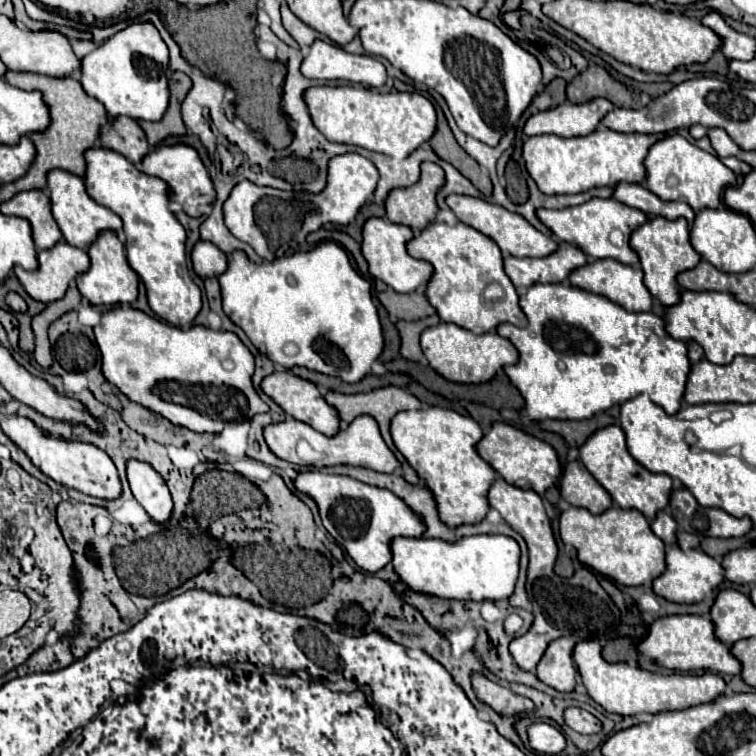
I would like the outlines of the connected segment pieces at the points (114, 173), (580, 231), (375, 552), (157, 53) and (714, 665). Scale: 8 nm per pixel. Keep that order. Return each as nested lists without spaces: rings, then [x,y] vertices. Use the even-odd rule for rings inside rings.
[[[104,147],[88,149],[86,163],[88,171],[84,181],[88,195],[96,203],[112,209],[124,221],[128,263],[146,285],[150,309],[166,323],[180,329],[188,329],[202,309],[202,291],[190,277],[186,265],[188,237],[182,223],[170,211],[168,183],[158,177],[146,175],[124,155],[118,155],[116,151]]]
[[[590,199],[588,203],[582,203],[582,205],[576,205],[576,207],[566,207],[566,209],[538,209],[538,217],[540,221],[550,227],[550,231],[562,241],[562,243],[570,243],[570,245],[576,245],[578,249],[582,249],[586,255],[594,257],[594,259],[616,259],[616,261],[622,261],[626,265],[638,265],[640,259],[636,255],[634,249],[630,249],[630,233],[644,225],[648,215],[638,211],[638,209],[632,209],[616,199]],[[614,229],[620,229],[624,233],[624,245],[622,247],[616,247],[610,243],[610,231]]]
[[[304,471],[294,479],[296,491],[312,497],[320,509],[320,517],[328,533],[340,547],[348,551],[352,561],[368,571],[376,573],[390,563],[390,543],[394,537],[416,537],[420,539],[426,531],[422,519],[410,511],[410,507],[398,499],[392,491],[366,485],[348,475],[328,475],[320,471]]]
[[[134,23],[82,59],[80,81],[84,91],[96,97],[114,119],[126,115],[142,121],[158,121],[170,101],[168,47],[152,23]]]
[[[672,615],[656,619],[650,625],[648,637],[638,643],[638,651],[646,653],[646,657],[668,669],[680,669],[680,671],[704,669],[728,675],[740,675],[742,671],[742,663],[738,663],[738,659],[730,653],[730,647],[724,645],[714,635],[714,623],[700,615]]]

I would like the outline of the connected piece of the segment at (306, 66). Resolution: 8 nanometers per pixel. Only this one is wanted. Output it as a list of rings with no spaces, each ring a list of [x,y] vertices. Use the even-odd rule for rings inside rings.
[[[314,41],[310,53],[304,57],[302,75],[324,81],[352,81],[370,87],[382,87],[386,83],[386,67],[370,55],[354,55],[338,45],[326,41]]]

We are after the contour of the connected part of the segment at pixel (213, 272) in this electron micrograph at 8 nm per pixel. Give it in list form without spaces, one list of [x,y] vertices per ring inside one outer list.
[[[198,241],[192,251],[192,263],[194,263],[194,271],[202,279],[216,277],[228,269],[228,255],[222,249],[214,247],[214,243]]]

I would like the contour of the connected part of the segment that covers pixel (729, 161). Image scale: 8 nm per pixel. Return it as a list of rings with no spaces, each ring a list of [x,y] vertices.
[[[726,157],[726,159],[724,159],[724,165],[730,167],[736,175],[748,175],[748,173],[752,171],[752,167],[750,167],[748,163],[744,163],[744,161],[736,159],[736,157]]]

